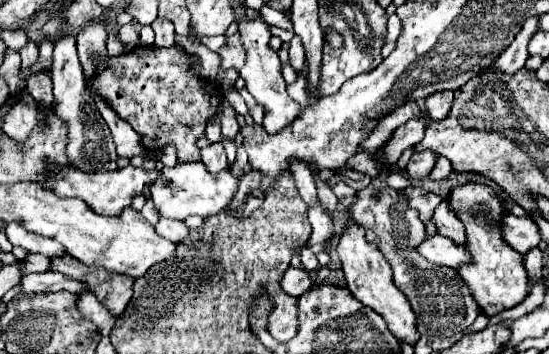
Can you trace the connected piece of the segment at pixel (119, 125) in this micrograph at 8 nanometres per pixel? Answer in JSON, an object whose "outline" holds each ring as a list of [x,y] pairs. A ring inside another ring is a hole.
{"outline":[[[95,96],[95,106],[99,108],[101,116],[105,118],[109,130],[111,130],[111,136],[115,140],[115,146],[117,146],[117,154],[123,156],[123,158],[133,158],[133,156],[141,156],[145,152],[143,144],[141,144],[141,138],[139,134],[125,122],[121,120],[101,98]]]}

